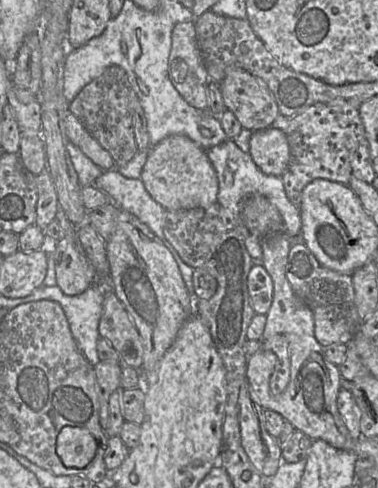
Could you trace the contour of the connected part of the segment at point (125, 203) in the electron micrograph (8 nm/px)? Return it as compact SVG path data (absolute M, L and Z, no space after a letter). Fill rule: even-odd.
M117 168L106 170L104 173L94 182L94 187L105 192L112 202L118 206L119 209L123 209L134 216L136 216L142 223L144 223L166 246L166 248L170 251L173 258L175 259L180 273L182 275L182 279L184 284L189 292L189 294L193 297L193 271L194 269L188 266L177 253L175 248L171 245L171 243L166 239L164 235L164 225L166 219L167 210L164 209L159 203L157 203L146 190L142 180L139 179L130 179L121 175Z

